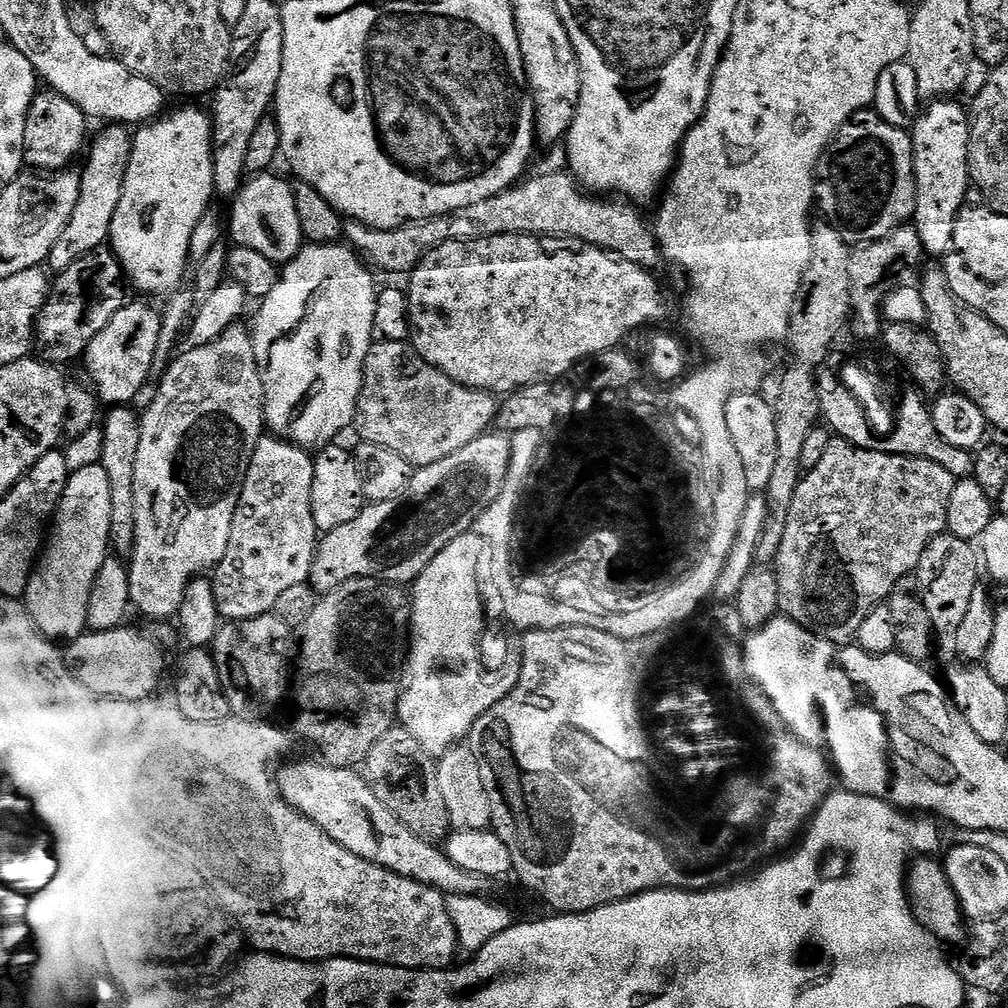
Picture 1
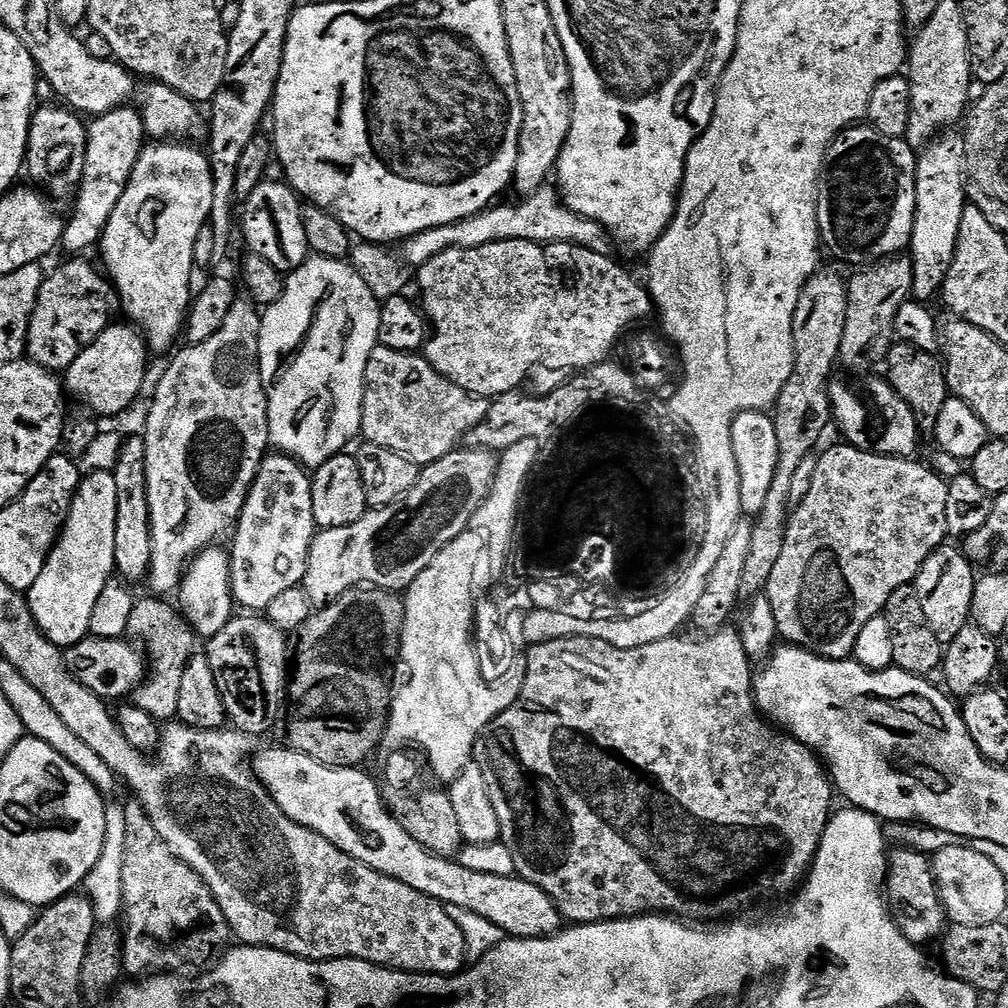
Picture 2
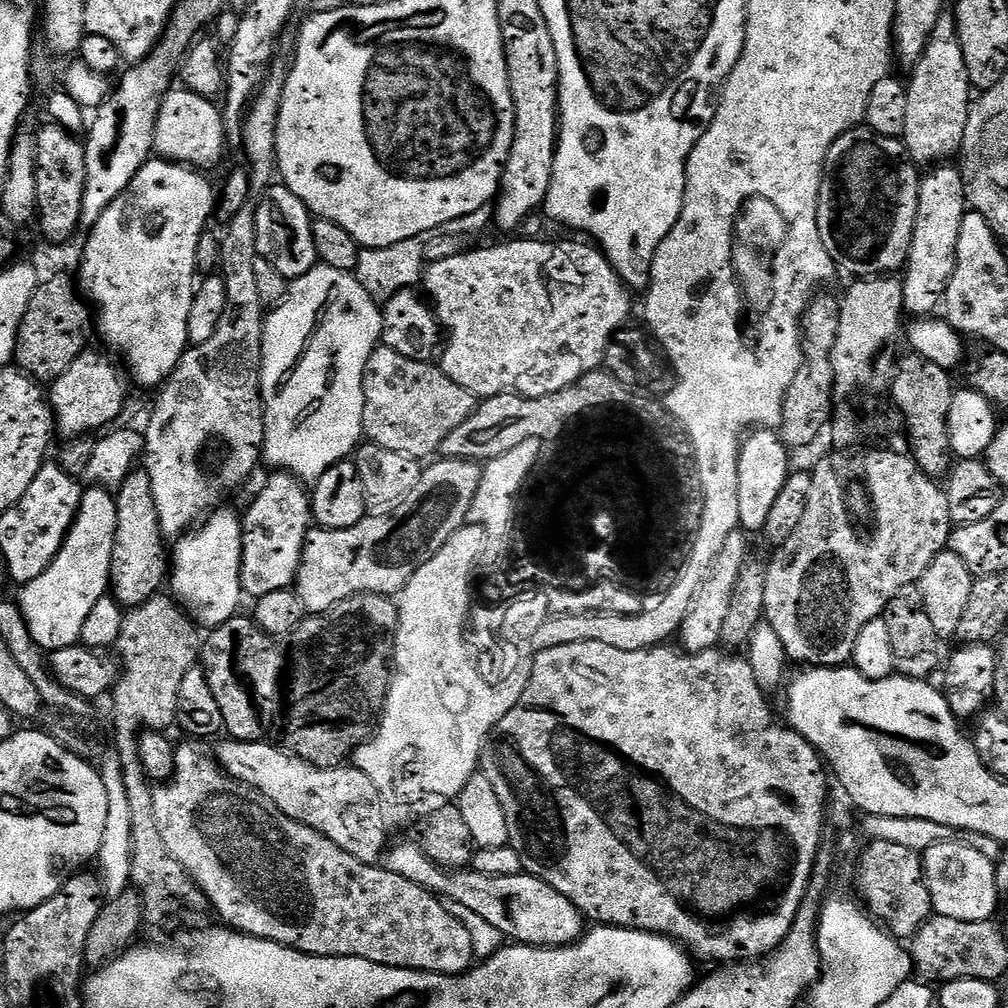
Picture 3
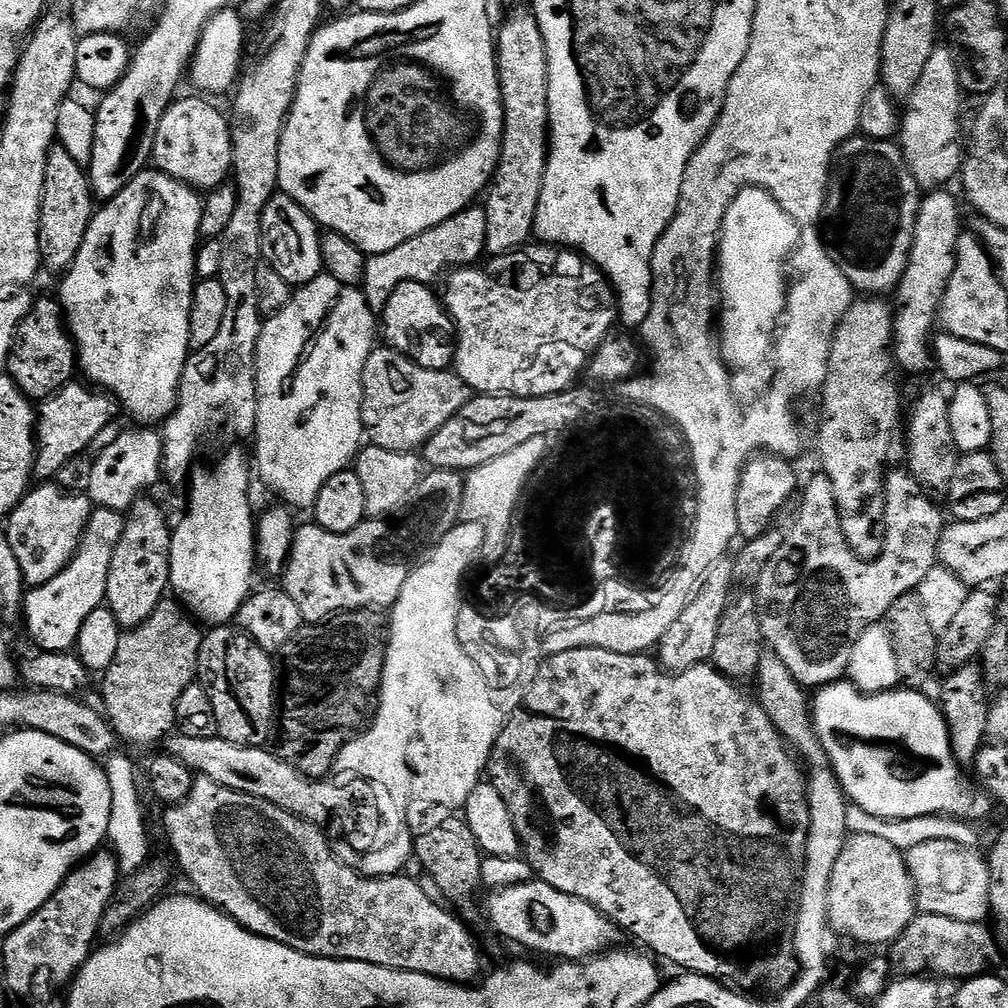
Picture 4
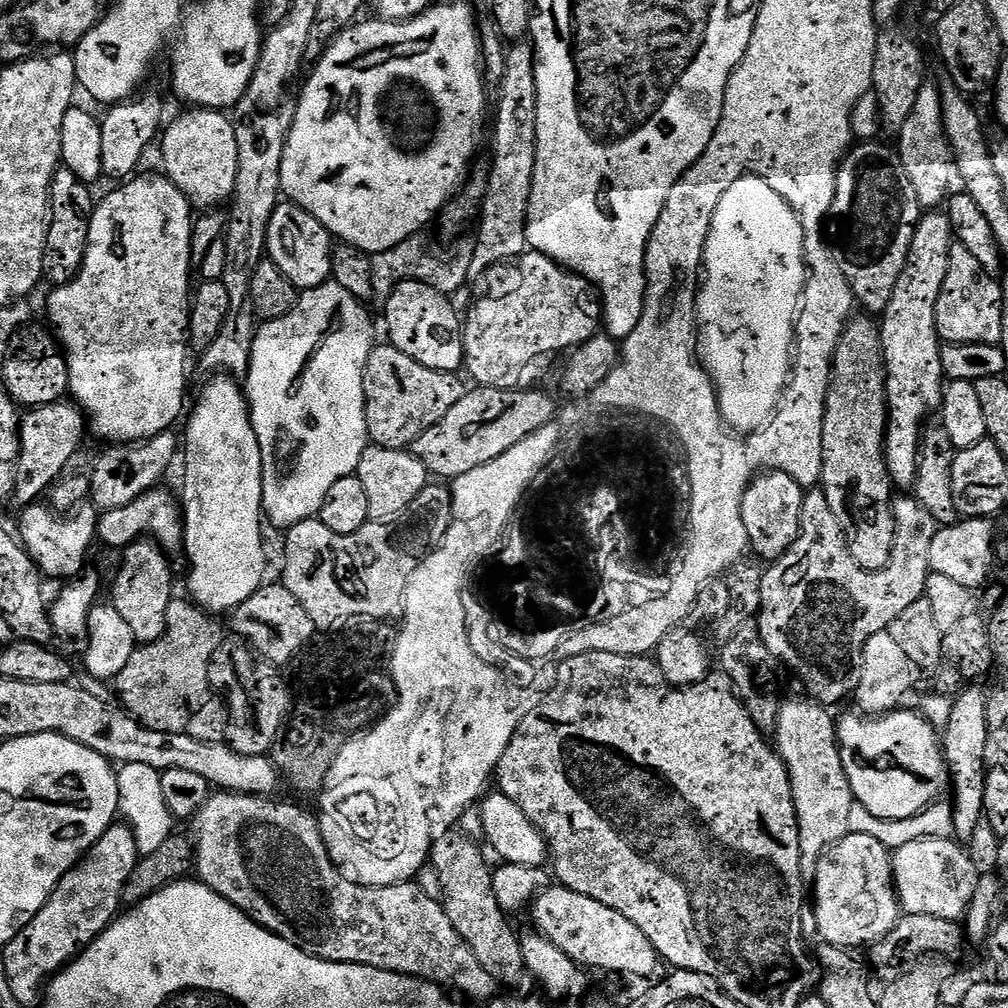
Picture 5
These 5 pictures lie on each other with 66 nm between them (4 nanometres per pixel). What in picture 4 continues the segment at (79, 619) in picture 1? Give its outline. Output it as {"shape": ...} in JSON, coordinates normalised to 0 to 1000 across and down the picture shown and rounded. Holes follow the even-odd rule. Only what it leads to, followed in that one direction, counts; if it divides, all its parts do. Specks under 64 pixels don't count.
{"shape":[[[95,504],[81,530],[75,553],[58,570],[50,573],[50,577],[25,590],[22,615],[28,618],[28,627],[39,646],[69,647],[74,644],[81,617],[96,601],[104,598],[109,554],[113,554],[113,542],[117,542],[117,534],[121,534],[123,517],[124,513],[118,508]]]}

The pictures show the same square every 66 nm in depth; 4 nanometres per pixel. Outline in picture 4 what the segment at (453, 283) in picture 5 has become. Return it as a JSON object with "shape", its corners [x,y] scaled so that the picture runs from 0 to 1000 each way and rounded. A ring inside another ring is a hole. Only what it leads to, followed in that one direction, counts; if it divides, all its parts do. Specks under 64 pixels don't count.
{"shape":[[[470,202],[456,209],[450,216],[420,229],[414,236],[404,237],[382,252],[366,255],[358,285],[368,310],[374,313],[380,313],[388,292],[399,280],[413,279],[427,284],[434,277],[435,280],[443,268],[475,261],[483,249],[481,240],[482,210],[479,203]]]}

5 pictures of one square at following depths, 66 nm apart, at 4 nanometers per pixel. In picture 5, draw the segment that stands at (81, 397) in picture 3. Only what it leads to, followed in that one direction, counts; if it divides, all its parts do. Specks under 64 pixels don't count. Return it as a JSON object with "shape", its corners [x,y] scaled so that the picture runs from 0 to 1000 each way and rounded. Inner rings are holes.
{"shape":[[[71,399],[34,405],[23,410],[20,419],[20,458],[16,461],[14,496],[20,502],[35,500],[53,479],[64,471],[67,459],[75,452],[85,433],[85,414]]]}

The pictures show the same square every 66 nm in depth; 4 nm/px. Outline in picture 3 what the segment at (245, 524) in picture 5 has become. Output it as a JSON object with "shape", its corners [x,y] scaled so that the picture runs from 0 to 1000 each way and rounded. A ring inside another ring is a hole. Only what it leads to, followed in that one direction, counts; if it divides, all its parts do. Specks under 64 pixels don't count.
{"shape":[[[222,502],[211,507],[201,519],[184,528],[174,537],[175,548],[173,544],[169,552],[169,583],[171,579],[170,586],[174,594],[199,624],[209,625],[220,621],[239,606],[241,529],[239,513],[233,512],[226,502]]]}

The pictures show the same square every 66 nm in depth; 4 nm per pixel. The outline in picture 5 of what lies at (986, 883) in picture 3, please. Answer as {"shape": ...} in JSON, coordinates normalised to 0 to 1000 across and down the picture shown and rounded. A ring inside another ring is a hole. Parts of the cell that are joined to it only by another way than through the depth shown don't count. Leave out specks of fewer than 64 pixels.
{"shape":[[[919,830],[899,835],[899,839],[885,845],[885,873],[889,877],[889,890],[900,908],[923,907],[927,911],[949,915],[957,912],[966,891],[970,864],[956,841],[959,840],[944,831]]]}

